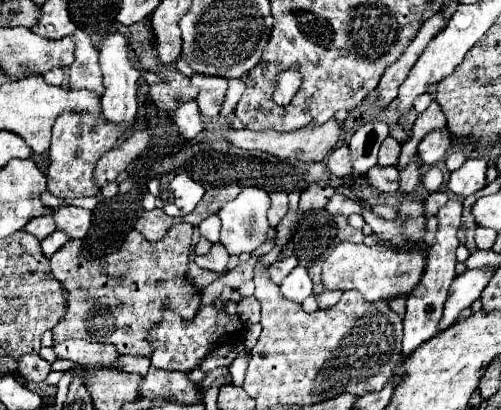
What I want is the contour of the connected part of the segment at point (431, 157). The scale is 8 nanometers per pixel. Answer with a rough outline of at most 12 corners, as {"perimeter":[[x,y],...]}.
{"perimeter":[[447,128],[433,130],[419,144],[419,158],[433,166],[451,148]]}

